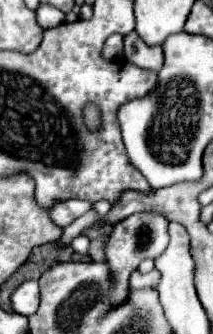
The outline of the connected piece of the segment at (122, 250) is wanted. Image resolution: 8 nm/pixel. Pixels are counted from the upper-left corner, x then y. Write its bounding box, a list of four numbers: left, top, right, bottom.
[105,214,169,306]

